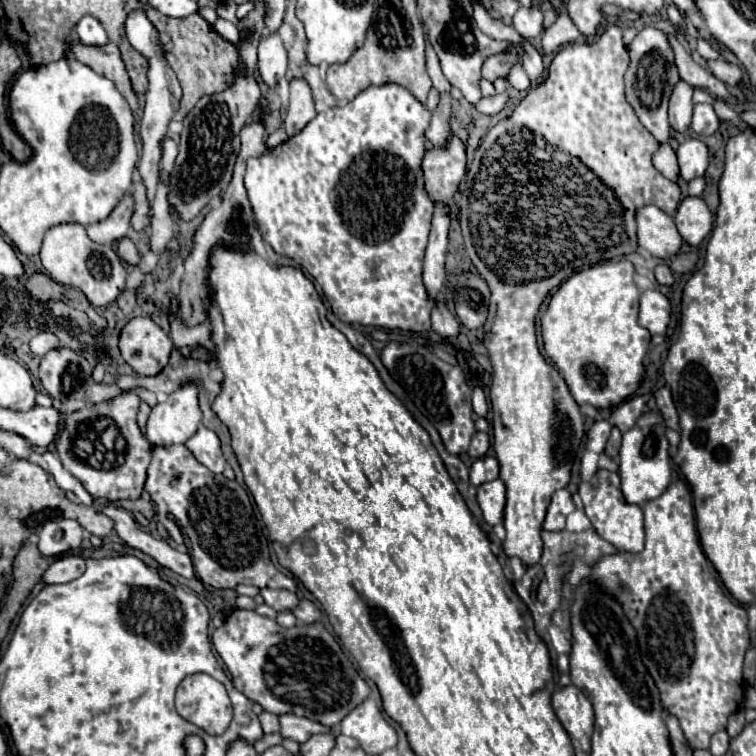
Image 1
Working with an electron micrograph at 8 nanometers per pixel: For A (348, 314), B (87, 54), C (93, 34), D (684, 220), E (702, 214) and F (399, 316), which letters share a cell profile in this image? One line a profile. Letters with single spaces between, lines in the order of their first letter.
A F
B
C
D E

